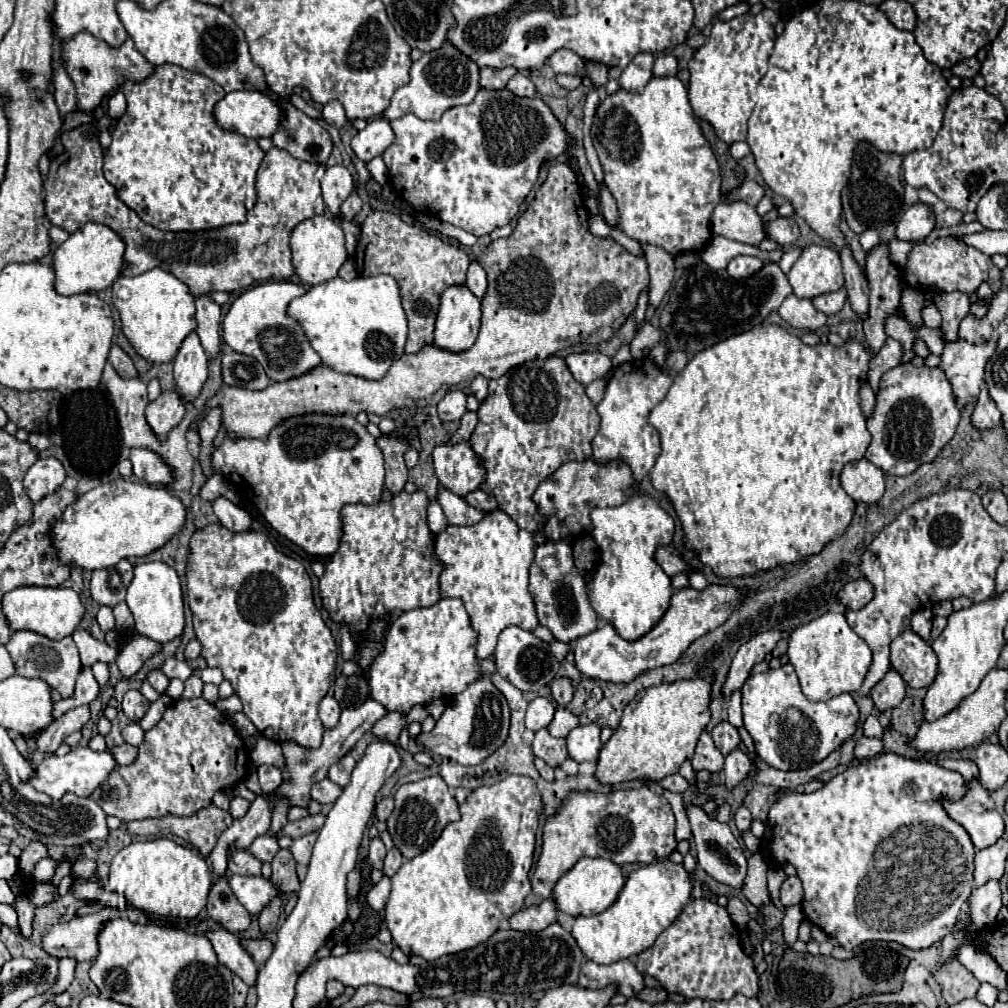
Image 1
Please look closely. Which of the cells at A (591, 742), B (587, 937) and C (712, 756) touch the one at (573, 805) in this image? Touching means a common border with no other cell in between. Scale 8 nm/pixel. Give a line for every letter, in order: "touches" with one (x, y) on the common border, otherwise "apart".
A: apart
B: touches (655, 861)
C: apart

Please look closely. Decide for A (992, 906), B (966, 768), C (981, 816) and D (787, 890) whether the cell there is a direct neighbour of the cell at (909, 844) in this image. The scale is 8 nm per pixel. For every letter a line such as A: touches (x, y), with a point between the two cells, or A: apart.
A: touches (969, 895)
B: touches (944, 768)
C: touches (953, 819)
D: touches (802, 888)

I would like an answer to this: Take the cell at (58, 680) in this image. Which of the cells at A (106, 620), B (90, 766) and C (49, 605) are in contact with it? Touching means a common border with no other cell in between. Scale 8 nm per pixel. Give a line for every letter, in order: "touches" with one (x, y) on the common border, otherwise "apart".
A: apart
B: apart
C: touches (42, 634)

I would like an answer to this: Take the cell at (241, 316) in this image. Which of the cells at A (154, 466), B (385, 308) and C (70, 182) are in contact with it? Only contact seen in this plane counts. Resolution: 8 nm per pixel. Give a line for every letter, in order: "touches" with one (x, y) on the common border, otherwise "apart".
A: apart
B: touches (302, 326)
C: touches (265, 280)

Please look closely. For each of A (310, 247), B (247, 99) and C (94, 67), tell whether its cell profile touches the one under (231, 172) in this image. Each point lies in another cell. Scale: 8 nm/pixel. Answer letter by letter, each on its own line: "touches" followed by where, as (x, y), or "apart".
A: apart
B: touches (227, 129)
C: touches (138, 80)

